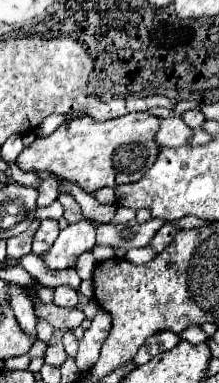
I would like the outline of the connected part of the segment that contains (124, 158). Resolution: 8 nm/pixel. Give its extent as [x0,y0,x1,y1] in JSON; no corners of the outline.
[17,112,161,192]

